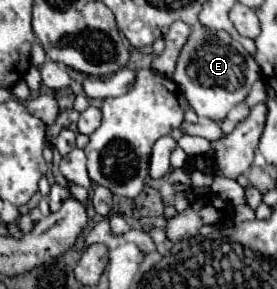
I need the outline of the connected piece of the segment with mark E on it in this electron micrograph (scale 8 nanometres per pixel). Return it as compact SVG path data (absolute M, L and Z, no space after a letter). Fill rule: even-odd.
M198 23L192 29L192 35L178 57L178 65L172 79L176 85L180 85L182 93L186 95L190 107L198 113L198 117L208 117L220 123L232 107L246 99L250 87L254 85L254 81L260 79L260 75L260 65L252 57L248 57L246 49L238 41L234 41L224 31L204 29L204 25ZM190 71L194 73L188 75Z

